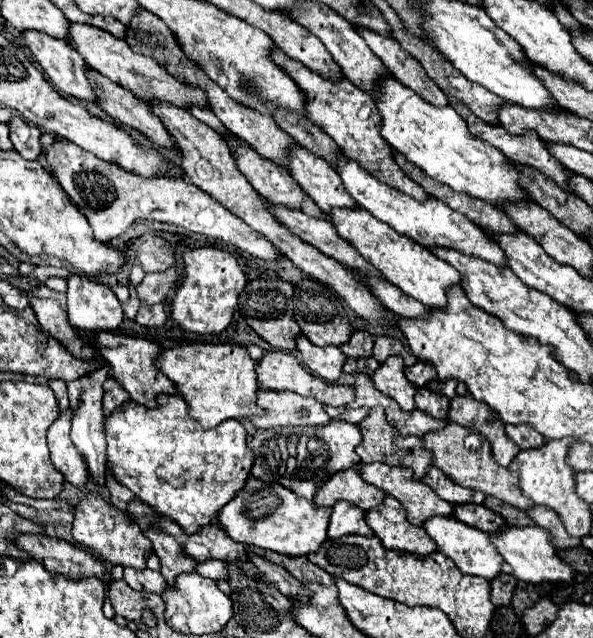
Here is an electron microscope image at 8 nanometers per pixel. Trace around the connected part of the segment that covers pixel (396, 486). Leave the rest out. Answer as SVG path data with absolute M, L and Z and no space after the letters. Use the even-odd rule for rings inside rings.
M383 463L363 465L363 479L399 499L407 509L407 519L419 527L429 517L447 517L455 509L455 505L439 499L439 495L435 495L423 481L413 479L413 471L407 471L405 467L389 467Z

